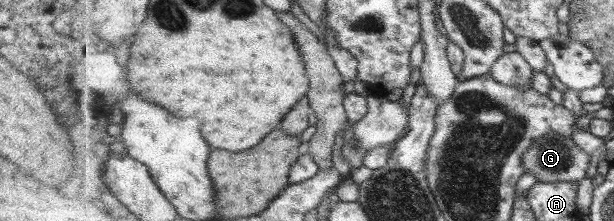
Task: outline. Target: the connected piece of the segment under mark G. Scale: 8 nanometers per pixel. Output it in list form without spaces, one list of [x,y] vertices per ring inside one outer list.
[[[547,135],[537,139],[527,151],[524,152],[525,172],[530,172],[541,182],[552,182],[557,184],[563,180],[583,180],[589,172],[591,166],[591,156],[577,144],[577,140],[572,140],[566,136]]]

